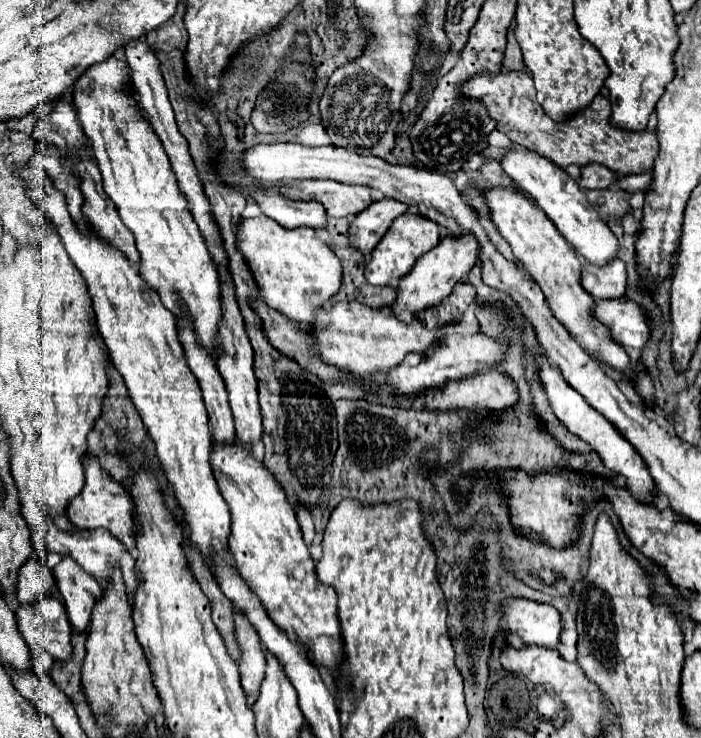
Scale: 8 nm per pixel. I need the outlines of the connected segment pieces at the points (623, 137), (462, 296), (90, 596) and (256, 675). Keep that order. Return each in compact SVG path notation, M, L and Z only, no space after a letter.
M504 70L500 74L480 72L470 76L470 80L462 84L460 94L482 102L490 118L496 122L496 128L504 132L512 142L532 152L538 152L540 156L552 160L560 168L566 168L568 164L586 166L590 162L598 162L608 166L618 176L626 176L626 174L650 172L652 162L658 154L656 132L646 132L646 130L626 132L610 126L608 122L610 102L604 96L596 96L590 106L578 110L564 122L554 122L536 102L534 82L528 72L518 72L518 70Z
M458 282L454 286L454 292L440 306L428 308L424 312L424 326L438 328L444 324L456 324L462 318L462 314L466 312L466 308L474 302L474 298L476 298L474 286Z
M68 556L54 568L54 578L72 628L76 632L86 632L92 608L104 596L100 584L88 572L82 572L82 568L78 568L78 564L74 564Z
M240 612L234 614L234 622L236 622L236 640L242 648L242 658L238 662L242 688L246 690L246 694L258 694L258 688L264 680L266 656L258 644L258 634L254 634L248 620L240 616Z

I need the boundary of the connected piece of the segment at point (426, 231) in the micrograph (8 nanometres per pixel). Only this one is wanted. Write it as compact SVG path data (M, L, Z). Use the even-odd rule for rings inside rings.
M408 210L408 212L404 212L402 216L398 216L392 222L392 226L384 234L384 238L372 250L370 260L366 264L366 270L364 270L364 276L374 286L396 286L398 280L402 276L406 276L406 272L410 272L410 268L414 266L414 262L424 252L432 250L438 242L440 242L440 238L438 238L438 226L432 220L426 220L426 218L418 216L418 212Z

